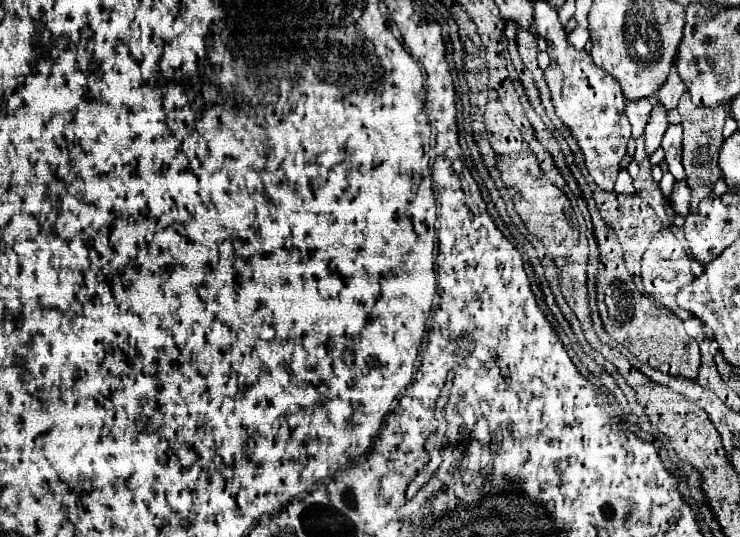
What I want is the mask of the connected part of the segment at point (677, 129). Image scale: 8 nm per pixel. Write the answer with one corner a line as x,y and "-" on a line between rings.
669,124
665,136
663,136
663,150
665,160
669,166
669,172
675,176
675,180
685,180
685,170
681,166
681,138
683,138
683,126
681,124

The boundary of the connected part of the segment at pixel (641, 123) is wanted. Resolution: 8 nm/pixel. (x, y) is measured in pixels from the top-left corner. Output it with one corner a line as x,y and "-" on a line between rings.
625,100
625,114
633,126
633,138
639,138
645,130
645,124
649,120
649,112
653,108
653,100
637,100
637,102
629,102

